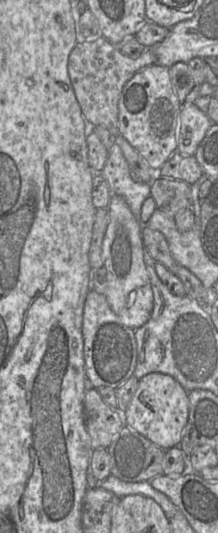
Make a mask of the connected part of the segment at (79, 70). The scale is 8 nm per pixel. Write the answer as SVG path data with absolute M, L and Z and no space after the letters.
M105 38L96 40L79 40L73 47L68 58L68 75L73 92L85 121L90 126L103 126L112 134L118 133L118 102L124 85L139 71L150 65L156 64L156 56L153 48L147 48L137 58L122 54L116 46Z

